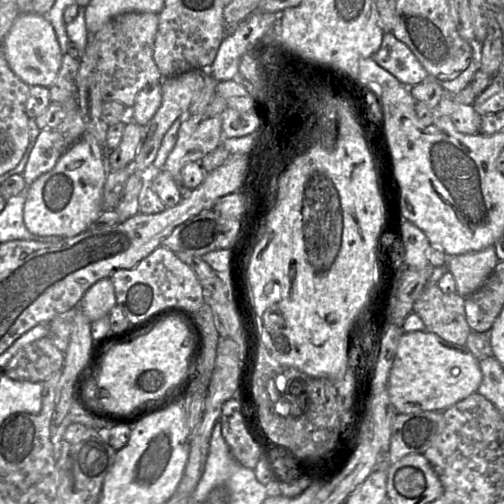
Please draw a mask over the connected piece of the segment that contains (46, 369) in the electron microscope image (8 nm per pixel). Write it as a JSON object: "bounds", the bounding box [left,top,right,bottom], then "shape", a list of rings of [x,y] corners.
{"bounds":[5,337,65,383],"shape":[[[45,337],[19,350],[6,366],[5,374],[14,381],[44,383],[60,371],[65,355]]]}

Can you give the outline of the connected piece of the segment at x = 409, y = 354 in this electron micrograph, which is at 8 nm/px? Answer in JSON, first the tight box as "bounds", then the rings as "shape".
{"bounds":[388,331,482,414],"shape":[[[428,331],[406,332],[398,343],[388,392],[398,414],[445,411],[477,392],[482,377],[479,360],[466,345],[447,342]]]}

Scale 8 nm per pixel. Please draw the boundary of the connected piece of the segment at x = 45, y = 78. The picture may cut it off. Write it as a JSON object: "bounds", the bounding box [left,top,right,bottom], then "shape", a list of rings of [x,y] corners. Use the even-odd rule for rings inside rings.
{"bounds":[2,13,63,88],"shape":[[[24,13],[14,21],[2,43],[2,54],[10,69],[28,86],[49,88],[62,66],[63,55],[52,24],[46,15]]]}

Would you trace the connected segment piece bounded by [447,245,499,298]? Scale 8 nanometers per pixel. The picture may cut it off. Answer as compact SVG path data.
M494 246L468 252L448 259L447 269L456 282L456 293L468 297L478 290L498 263Z

